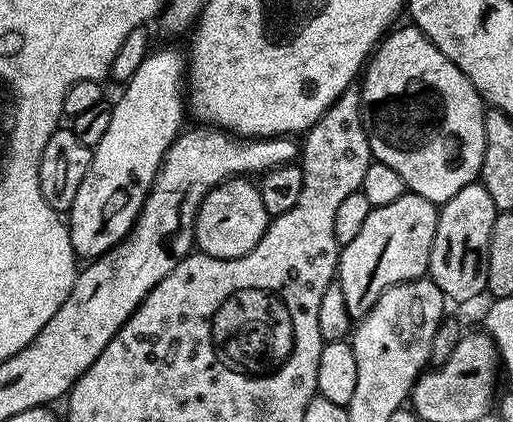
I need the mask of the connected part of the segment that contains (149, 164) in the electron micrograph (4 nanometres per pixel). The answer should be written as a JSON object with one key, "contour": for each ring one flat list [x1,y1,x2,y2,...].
{"contour":[[157,49,148,52,141,67,137,67,137,71,133,71,133,75,122,86,123,94,120,95,119,102,110,106,109,127,105,130,105,135,101,135,99,142,93,146,89,171,85,171,85,179,81,179,81,188,73,199,73,207,69,210,69,228,71,242,80,258,97,258,127,238,131,228,135,226,135,220,139,218,147,192,151,190,155,172,161,167,164,155,184,128,184,54,182,57,175,49]]}

